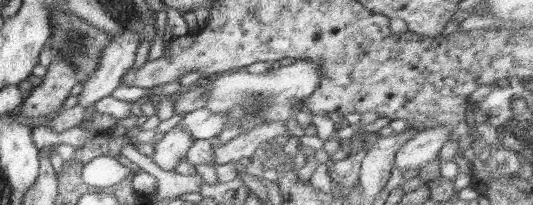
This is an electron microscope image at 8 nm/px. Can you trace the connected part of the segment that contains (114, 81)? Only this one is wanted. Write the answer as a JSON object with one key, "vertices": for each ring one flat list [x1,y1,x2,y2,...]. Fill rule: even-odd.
{"vertices":[[129,30,112,37,101,50,96,70,75,91,77,105,86,109,112,95,112,91,120,87,123,76,133,67,141,41,140,36]]}

